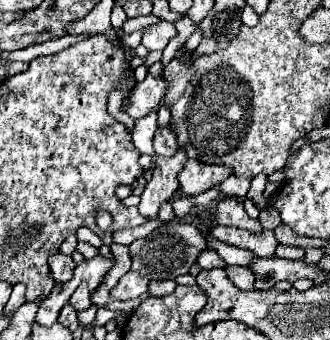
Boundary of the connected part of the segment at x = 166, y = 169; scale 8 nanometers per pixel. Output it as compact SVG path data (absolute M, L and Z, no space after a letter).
M178 151L176 157L170 157L168 161L164 161L162 157L156 157L154 161L154 177L152 181L146 185L146 191L142 193L142 203L138 205L140 215L144 215L146 219L158 219L158 211L160 205L168 203L170 197L180 189L178 181L176 181L176 173L182 169L182 165L187 161L185 151Z

